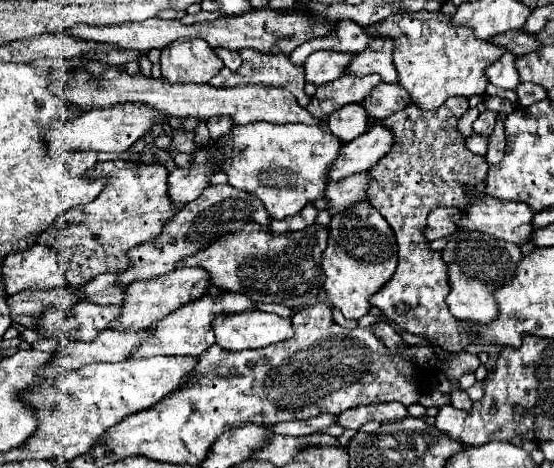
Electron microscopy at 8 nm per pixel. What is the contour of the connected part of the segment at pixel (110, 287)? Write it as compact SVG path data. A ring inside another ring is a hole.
M99 274L95 280L81 286L79 292L85 300L95 304L123 304L123 288L117 278L119 274Z

